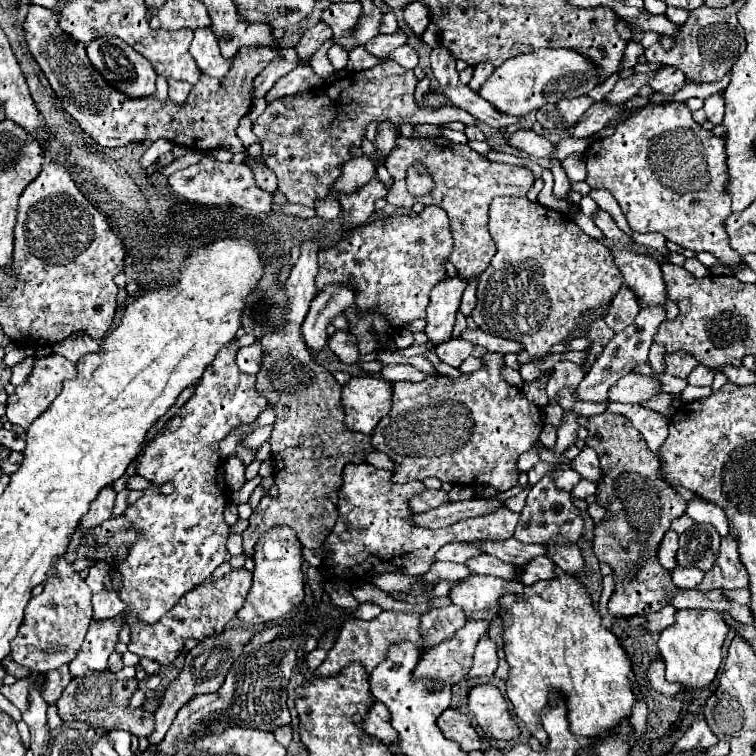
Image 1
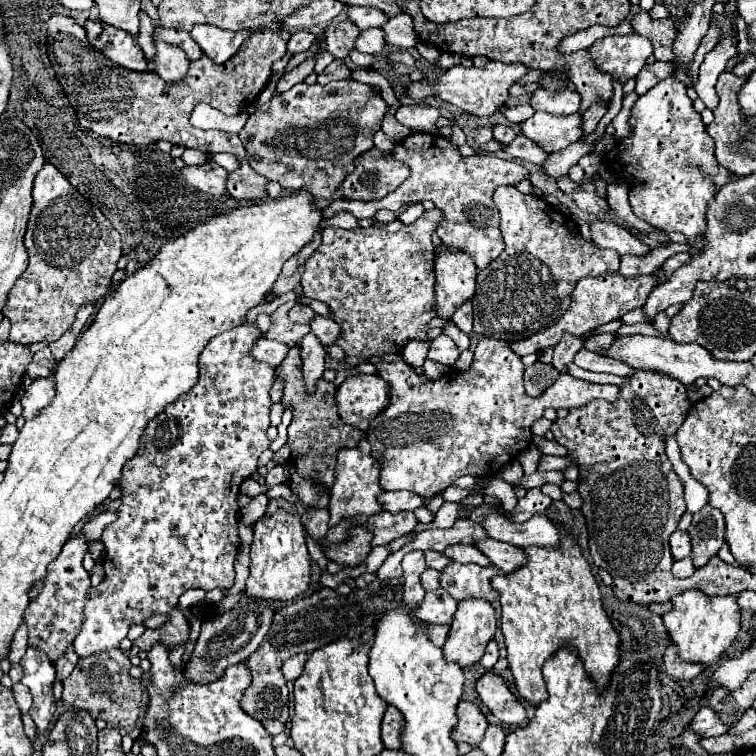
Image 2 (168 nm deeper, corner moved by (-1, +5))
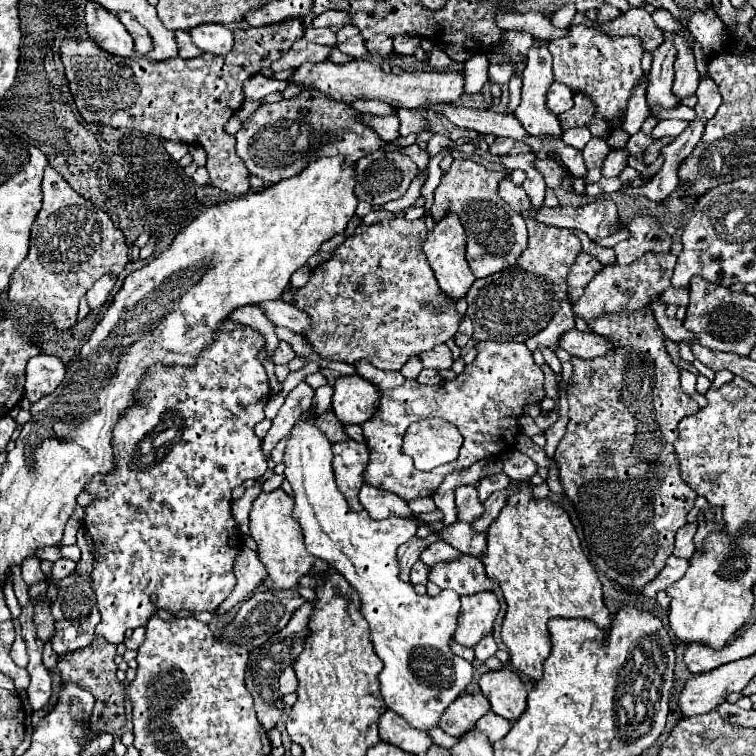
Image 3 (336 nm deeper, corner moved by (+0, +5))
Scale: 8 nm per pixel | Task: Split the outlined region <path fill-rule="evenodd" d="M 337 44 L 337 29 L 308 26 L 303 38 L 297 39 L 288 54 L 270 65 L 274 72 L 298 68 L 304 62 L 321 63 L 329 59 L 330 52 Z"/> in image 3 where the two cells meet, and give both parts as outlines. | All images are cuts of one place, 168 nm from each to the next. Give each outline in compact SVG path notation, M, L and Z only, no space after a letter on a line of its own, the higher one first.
M308 26L304 31L304 39L317 43L318 45L335 48L337 44L337 29L335 28L314 28Z
M297 39L292 47L289 47L288 54L282 55L278 61L270 65L274 72L286 71L298 68L304 62L321 63L329 59L333 47L318 45L307 39Z

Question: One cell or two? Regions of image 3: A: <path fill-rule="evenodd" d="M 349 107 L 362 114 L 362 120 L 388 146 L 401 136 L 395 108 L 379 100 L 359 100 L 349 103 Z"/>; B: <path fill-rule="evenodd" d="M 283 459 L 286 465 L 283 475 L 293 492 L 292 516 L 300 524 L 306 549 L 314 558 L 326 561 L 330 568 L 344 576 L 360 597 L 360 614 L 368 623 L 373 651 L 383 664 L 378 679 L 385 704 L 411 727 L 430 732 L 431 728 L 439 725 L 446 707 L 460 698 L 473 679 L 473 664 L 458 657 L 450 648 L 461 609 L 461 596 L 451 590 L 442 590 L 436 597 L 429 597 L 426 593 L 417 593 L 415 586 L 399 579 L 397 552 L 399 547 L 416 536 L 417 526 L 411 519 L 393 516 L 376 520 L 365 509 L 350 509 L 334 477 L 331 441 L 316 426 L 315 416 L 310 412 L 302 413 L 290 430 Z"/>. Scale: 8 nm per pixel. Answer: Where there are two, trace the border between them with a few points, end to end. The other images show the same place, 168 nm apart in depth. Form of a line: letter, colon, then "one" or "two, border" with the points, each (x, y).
A: two, border (362, 115), (364, 113), (395, 115)
B: one

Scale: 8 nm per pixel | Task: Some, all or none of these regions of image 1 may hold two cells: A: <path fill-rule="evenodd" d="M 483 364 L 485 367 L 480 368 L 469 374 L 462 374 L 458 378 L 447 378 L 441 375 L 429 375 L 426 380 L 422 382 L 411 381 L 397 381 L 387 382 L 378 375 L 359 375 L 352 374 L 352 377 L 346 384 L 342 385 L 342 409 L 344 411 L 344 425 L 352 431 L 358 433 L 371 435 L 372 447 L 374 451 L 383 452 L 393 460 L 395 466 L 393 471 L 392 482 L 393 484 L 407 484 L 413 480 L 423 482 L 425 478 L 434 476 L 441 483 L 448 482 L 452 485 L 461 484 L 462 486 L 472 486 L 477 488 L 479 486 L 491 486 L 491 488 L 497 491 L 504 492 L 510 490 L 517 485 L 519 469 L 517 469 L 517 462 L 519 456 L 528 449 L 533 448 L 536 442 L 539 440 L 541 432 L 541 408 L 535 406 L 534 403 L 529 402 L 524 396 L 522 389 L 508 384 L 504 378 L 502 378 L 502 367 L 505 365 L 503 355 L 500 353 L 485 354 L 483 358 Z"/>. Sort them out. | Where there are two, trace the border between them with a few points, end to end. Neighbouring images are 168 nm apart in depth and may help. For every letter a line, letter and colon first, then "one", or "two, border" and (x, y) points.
A: two, border (391, 383), (391, 406), (374, 426), (370, 432), (371, 434)

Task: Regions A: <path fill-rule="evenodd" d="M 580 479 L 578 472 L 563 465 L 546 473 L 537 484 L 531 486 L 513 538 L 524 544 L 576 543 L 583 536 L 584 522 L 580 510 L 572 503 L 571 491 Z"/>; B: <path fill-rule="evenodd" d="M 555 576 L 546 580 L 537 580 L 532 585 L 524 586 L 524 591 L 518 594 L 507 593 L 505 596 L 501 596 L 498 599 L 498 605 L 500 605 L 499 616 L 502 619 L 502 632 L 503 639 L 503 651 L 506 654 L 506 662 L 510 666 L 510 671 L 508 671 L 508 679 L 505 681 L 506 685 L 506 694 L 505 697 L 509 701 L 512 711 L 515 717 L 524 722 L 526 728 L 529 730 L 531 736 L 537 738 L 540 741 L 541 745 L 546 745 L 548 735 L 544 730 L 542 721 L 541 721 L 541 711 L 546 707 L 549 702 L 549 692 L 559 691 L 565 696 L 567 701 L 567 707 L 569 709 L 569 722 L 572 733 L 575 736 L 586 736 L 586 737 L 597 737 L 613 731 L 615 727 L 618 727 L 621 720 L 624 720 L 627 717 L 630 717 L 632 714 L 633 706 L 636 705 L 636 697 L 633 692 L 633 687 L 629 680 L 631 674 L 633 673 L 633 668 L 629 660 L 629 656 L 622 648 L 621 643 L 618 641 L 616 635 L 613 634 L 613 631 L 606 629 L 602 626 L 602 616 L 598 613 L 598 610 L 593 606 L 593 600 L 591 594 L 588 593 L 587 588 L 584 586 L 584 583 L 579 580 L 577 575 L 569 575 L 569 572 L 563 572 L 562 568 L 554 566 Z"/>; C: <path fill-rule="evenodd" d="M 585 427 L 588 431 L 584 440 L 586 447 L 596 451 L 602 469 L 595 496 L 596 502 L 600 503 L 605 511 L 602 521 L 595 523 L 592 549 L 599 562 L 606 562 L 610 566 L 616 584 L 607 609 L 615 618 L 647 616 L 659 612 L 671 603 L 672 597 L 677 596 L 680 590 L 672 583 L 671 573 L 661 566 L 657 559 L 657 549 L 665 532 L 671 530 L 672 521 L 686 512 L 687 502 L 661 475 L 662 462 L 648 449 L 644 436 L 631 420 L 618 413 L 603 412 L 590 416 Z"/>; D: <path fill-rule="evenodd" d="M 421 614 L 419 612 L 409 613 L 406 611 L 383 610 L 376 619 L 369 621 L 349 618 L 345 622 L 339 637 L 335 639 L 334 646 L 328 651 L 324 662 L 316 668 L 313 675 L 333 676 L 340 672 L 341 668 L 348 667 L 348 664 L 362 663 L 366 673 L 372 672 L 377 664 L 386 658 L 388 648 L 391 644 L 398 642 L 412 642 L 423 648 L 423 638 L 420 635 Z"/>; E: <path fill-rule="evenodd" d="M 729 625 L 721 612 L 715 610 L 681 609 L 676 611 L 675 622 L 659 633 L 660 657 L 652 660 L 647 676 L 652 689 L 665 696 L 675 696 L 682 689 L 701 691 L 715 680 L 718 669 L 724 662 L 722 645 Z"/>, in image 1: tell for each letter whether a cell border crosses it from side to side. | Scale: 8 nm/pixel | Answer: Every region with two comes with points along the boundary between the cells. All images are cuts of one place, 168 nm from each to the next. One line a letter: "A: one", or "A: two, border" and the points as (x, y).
A: two, border (551, 472), (550, 476), (553, 483), (559, 489), (570, 492)
B: one
C: one
D: one
E: two, border (661, 656), (664, 663), (664, 676), (669, 681), (678, 682), (683, 688)

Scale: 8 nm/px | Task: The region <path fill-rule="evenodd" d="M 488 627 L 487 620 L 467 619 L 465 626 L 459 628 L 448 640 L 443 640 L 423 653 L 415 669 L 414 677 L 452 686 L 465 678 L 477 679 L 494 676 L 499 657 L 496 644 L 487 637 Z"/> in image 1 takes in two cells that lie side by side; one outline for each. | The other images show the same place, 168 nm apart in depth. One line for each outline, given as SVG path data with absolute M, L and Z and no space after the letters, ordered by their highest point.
M467 619L463 628L459 628L448 640L443 640L437 646L423 653L419 664L415 669L414 677L417 679L429 679L435 683L454 685L467 678L473 666L473 655L482 638L487 637L489 622L487 620Z
M488 637L482 638L476 645L473 655L473 666L467 678L477 679L494 676L498 662L496 644Z

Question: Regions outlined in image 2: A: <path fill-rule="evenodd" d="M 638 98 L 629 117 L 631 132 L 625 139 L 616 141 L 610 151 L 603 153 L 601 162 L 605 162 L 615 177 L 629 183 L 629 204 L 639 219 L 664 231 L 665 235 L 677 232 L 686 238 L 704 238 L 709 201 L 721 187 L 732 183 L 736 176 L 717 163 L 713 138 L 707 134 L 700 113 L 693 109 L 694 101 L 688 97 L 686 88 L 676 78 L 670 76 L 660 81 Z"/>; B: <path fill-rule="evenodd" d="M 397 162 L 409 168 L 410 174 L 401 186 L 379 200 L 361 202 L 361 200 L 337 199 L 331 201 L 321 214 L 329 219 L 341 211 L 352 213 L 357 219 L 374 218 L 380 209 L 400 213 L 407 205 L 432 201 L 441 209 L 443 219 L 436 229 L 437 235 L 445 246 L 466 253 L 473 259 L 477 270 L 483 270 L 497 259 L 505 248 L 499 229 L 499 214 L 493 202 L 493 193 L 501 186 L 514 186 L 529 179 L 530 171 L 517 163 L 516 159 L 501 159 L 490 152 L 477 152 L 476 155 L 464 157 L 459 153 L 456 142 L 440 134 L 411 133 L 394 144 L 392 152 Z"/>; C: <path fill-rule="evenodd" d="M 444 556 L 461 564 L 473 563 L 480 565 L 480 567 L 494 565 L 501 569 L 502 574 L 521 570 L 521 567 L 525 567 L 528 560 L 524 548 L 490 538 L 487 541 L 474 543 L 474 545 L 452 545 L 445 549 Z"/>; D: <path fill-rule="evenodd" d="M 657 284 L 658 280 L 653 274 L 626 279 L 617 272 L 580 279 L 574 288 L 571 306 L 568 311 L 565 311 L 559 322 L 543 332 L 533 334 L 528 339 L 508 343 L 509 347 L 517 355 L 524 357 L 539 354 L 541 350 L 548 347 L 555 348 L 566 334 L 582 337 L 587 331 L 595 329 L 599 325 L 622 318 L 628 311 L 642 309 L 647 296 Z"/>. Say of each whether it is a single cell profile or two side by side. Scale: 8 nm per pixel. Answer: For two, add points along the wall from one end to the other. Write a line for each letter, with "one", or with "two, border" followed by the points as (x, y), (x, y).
A: one
B: one
C: two, border (474, 545), (484, 554), (494, 564)
D: one

